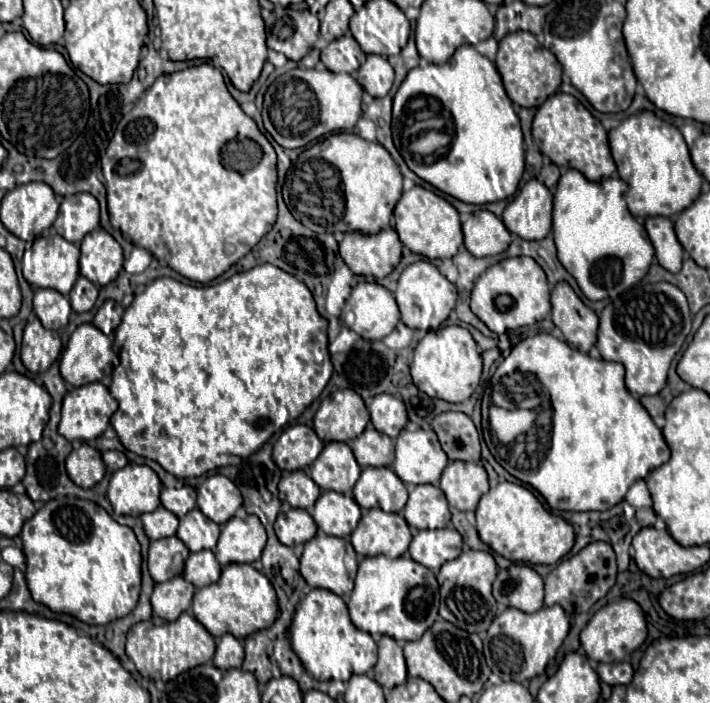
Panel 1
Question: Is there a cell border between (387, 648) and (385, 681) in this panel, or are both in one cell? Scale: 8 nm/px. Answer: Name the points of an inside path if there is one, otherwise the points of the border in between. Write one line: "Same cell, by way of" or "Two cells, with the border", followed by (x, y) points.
Same cell, by way of (382, 665)

